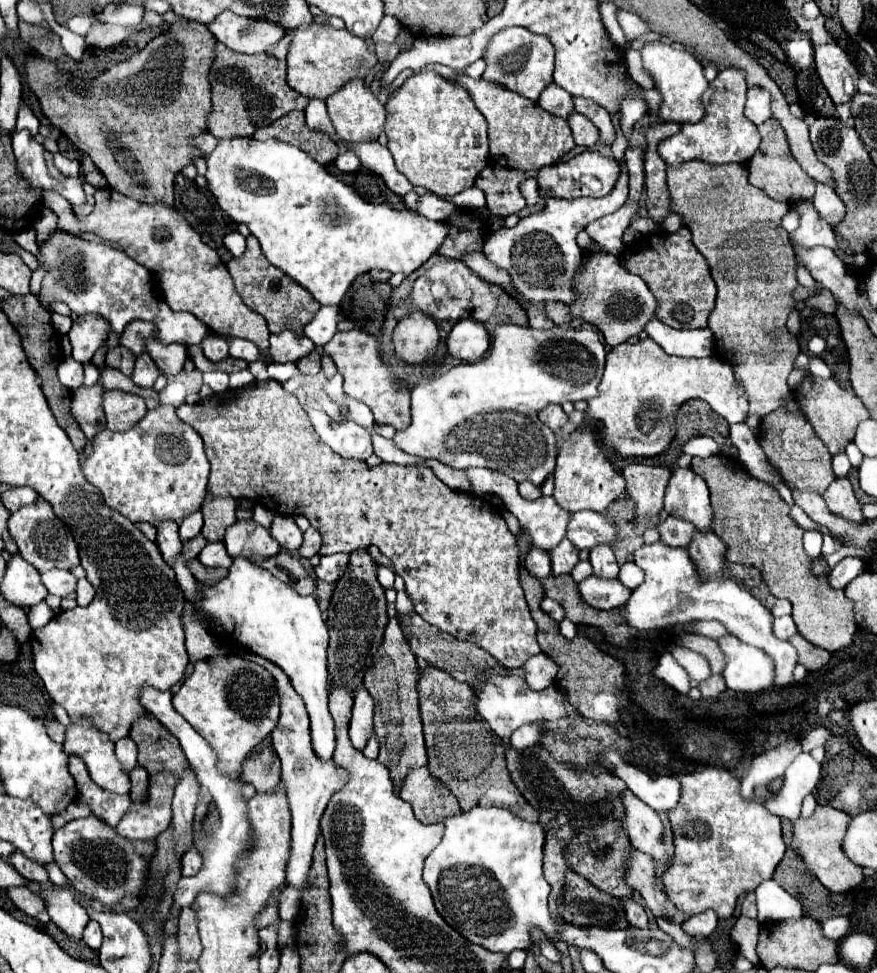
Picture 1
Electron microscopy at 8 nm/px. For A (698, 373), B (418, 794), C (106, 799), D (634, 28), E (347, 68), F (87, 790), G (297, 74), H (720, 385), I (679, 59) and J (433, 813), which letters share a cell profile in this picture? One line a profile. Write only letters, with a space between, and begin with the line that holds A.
A H
B J
C F
D
E G
I

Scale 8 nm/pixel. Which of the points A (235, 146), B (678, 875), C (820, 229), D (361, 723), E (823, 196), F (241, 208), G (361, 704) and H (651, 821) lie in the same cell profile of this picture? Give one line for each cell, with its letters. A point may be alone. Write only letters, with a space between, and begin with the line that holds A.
A F
B
C
D G
E
H

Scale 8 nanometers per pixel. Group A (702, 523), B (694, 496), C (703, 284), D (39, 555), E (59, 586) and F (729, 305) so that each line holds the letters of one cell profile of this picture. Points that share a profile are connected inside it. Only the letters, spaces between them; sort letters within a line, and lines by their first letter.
A B
C
D
E
F

